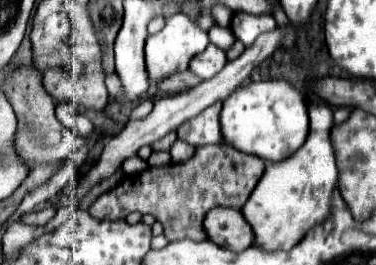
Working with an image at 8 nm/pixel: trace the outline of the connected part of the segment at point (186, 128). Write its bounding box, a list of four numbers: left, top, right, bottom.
[176,102,222,146]

